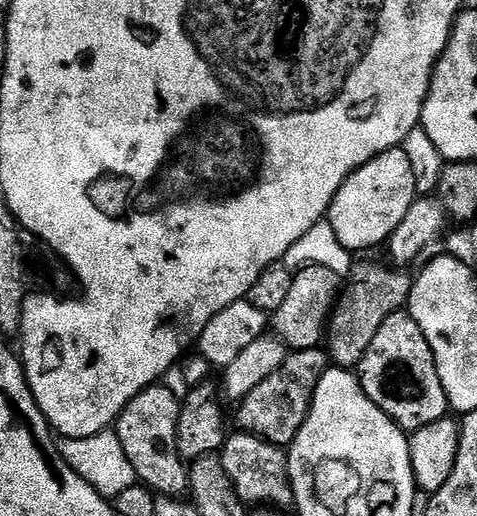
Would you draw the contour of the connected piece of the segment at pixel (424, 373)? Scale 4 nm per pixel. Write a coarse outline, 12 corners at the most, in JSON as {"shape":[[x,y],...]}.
{"shape":[[386,317],[358,366],[405,433],[450,408],[430,341]]}

